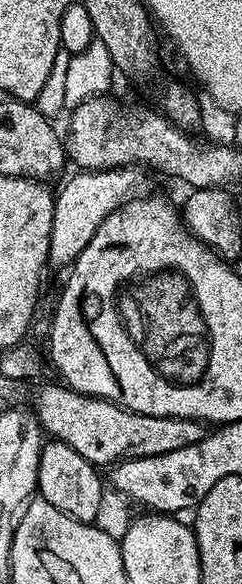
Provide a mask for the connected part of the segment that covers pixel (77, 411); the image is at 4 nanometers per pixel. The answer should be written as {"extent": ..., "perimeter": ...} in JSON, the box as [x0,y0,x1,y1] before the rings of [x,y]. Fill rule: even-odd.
{"extent":[33,382,209,469],"perimeter":[[[62,382],[47,383],[35,391],[33,410],[39,425],[48,436],[69,445],[85,457],[85,461],[103,469],[128,457],[157,457],[161,453],[173,453],[173,449],[185,449],[185,445],[197,445],[209,434],[206,422],[185,417],[157,417],[130,411],[110,399],[98,399],[81,395]]]}

